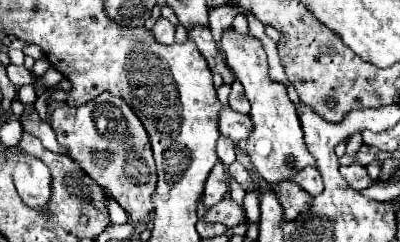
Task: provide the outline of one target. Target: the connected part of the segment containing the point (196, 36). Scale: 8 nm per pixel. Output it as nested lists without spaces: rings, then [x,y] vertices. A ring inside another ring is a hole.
[[[194,25],[194,27],[188,27],[188,39],[192,43],[196,43],[198,51],[202,53],[202,57],[206,59],[208,67],[212,73],[220,73],[224,83],[232,83],[234,77],[230,75],[228,67],[222,63],[220,55],[218,55],[218,49],[216,49],[216,43],[212,39],[212,33],[208,27],[202,27],[202,25]]]

